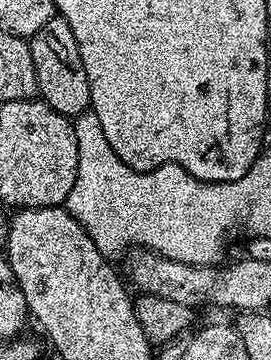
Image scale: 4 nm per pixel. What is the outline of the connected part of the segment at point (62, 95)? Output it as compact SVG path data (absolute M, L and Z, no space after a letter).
M54 16L28 39L28 44L31 64L35 64L35 80L40 101L70 120L90 109L87 72L83 68L83 56L79 56L79 44L75 40L75 32L71 32L71 24L67 24L65 18Z

